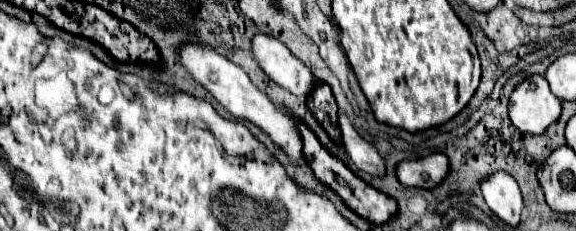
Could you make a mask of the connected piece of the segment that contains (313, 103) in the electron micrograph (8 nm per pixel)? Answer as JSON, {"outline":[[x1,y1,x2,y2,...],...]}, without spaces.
{"outline":[[317,82,315,90,311,92,311,98,307,98,307,106,313,112,313,116,321,122,321,126,327,130,327,134,341,144,341,132,337,124,337,102,333,98,333,92,327,84]]}

